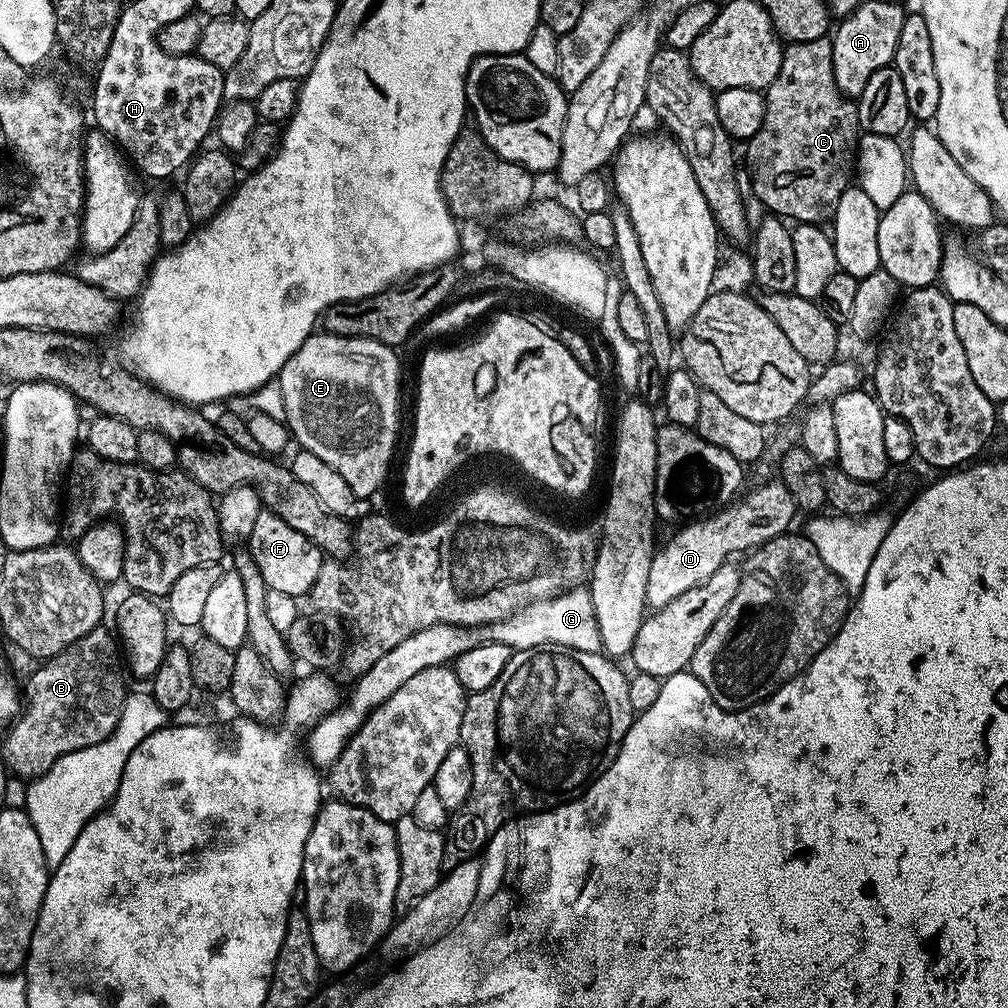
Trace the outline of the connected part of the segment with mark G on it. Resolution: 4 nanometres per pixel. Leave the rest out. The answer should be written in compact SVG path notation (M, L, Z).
M573 586L556 596L548 596L544 600L534 600L531 604L525 604L523 608L517 608L513 616L507 616L505 620L499 620L487 626L457 626L455 624L435 624L426 630L418 630L410 634L394 650L382 654L370 670L363 672L355 681L356 689L352 697L344 705L333 707L325 711L311 725L308 736L308 756L317 764L320 770L327 770L342 754L342 750L348 744L349 738L362 726L362 722L373 708L390 698L402 682L410 682L414 674L418 674L427 668L438 668L455 661L461 652L470 650L481 642L505 644L508 648L519 650L521 648L543 648L545 644L557 644L574 650L586 650L587 652L600 652L600 631L598 622L594 618L594 602L591 591L584 586Z

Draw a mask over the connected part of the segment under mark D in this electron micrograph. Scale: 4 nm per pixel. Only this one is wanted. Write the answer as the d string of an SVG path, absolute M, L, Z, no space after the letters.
M774 480L754 489L746 499L738 504L733 503L719 509L717 512L707 515L704 521L692 522L680 529L668 542L664 549L657 551L650 562L650 578L646 582L647 607L655 610L674 602L678 594L686 594L694 586L706 582L718 570L718 566L729 563L731 552L744 552L754 550L767 541L778 536L785 535L791 528L790 524L798 514L798 507L795 504L790 490L786 488L781 480Z

